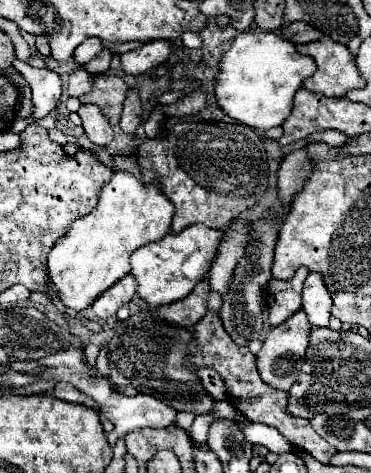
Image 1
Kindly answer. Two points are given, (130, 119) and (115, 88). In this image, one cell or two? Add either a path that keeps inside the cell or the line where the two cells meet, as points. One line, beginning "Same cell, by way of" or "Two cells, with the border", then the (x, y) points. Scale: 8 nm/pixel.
Two cells, with the border (119, 125), (125, 100), (128, 91), (131, 89)

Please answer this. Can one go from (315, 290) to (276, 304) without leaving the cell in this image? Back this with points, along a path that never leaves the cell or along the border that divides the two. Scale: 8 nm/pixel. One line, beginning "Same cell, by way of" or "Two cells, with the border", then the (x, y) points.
Two cells, with the border (301, 309), (303, 284), (305, 283), (305, 280), (307, 279), (307, 276), (310, 274), (310, 272)

